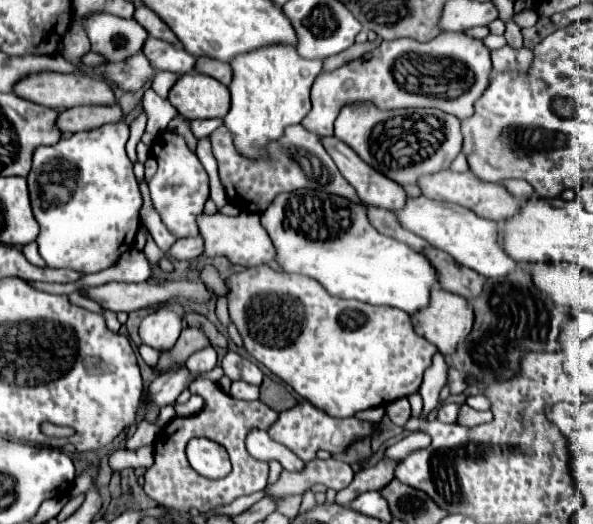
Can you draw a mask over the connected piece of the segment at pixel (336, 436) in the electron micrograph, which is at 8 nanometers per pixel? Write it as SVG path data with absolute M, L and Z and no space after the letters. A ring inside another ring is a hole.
M305 402L305 404L297 404L293 410L283 412L283 416L279 416L279 422L275 422L275 426L269 430L269 434L277 442L281 442L289 450L293 450L303 462L311 462L319 448L327 450L331 454L339 454L353 440L363 438L363 436L371 436L375 430L377 428L369 422L361 422L357 418L331 418L331 416L323 414L321 410L317 410L315 406L311 406L309 402Z

